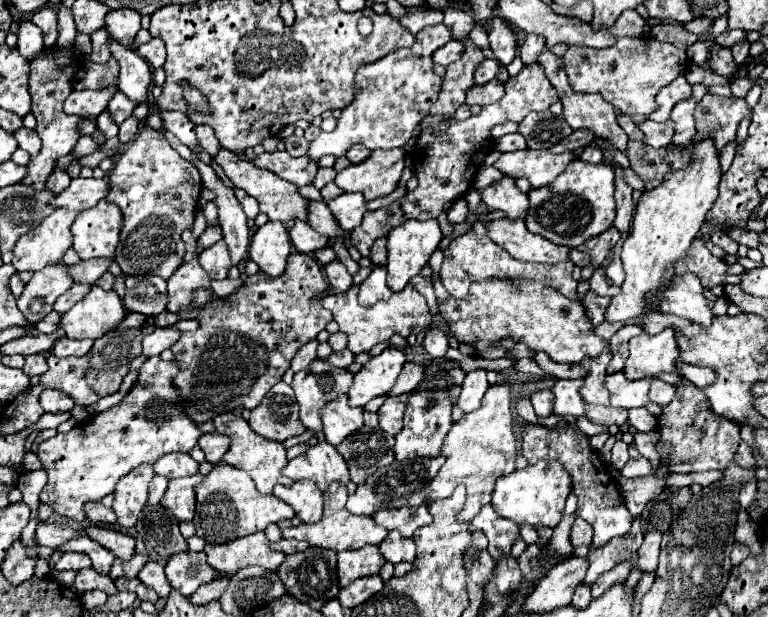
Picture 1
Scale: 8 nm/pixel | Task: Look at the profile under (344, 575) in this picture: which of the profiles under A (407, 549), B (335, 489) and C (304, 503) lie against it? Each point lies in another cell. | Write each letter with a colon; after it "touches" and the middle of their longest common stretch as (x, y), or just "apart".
A: touches (381, 554)
B: touches (358, 547)
C: apart

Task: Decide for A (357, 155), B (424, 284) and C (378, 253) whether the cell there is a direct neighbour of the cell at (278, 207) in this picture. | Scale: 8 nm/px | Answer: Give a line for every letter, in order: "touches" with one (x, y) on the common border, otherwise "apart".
A: apart
B: apart
C: apart

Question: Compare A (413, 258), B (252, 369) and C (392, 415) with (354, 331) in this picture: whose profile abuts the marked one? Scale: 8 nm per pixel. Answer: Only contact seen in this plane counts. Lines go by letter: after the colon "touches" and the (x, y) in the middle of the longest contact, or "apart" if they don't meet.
A: touches (401, 290)
B: touches (326, 307)
C: apart

